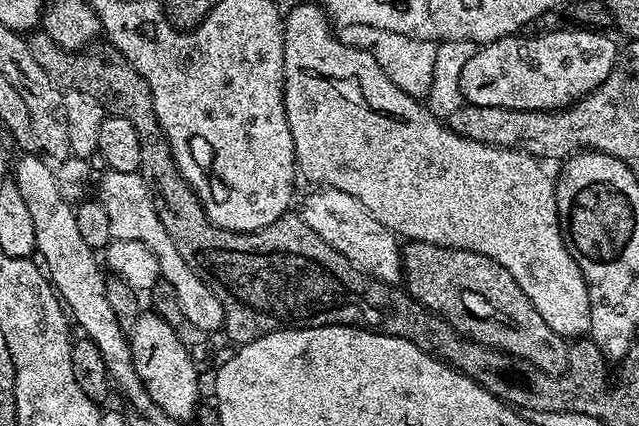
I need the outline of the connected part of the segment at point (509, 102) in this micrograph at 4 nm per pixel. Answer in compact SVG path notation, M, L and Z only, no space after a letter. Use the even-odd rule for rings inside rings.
M554 28L549 32L536 35L534 38L511 36L479 45L475 49L472 60L468 60L468 64L464 64L464 72L460 72L460 88L462 89L463 99L472 106L495 106L496 108L512 108L513 110L560 110L572 105L573 102L577 102L579 98L585 97L586 94L591 94L597 86L604 84L604 80L608 80L614 63L618 60L620 46L619 43L614 43L606 35L606 32L599 32L589 28L570 29L574 30L559 30L559 28Z

